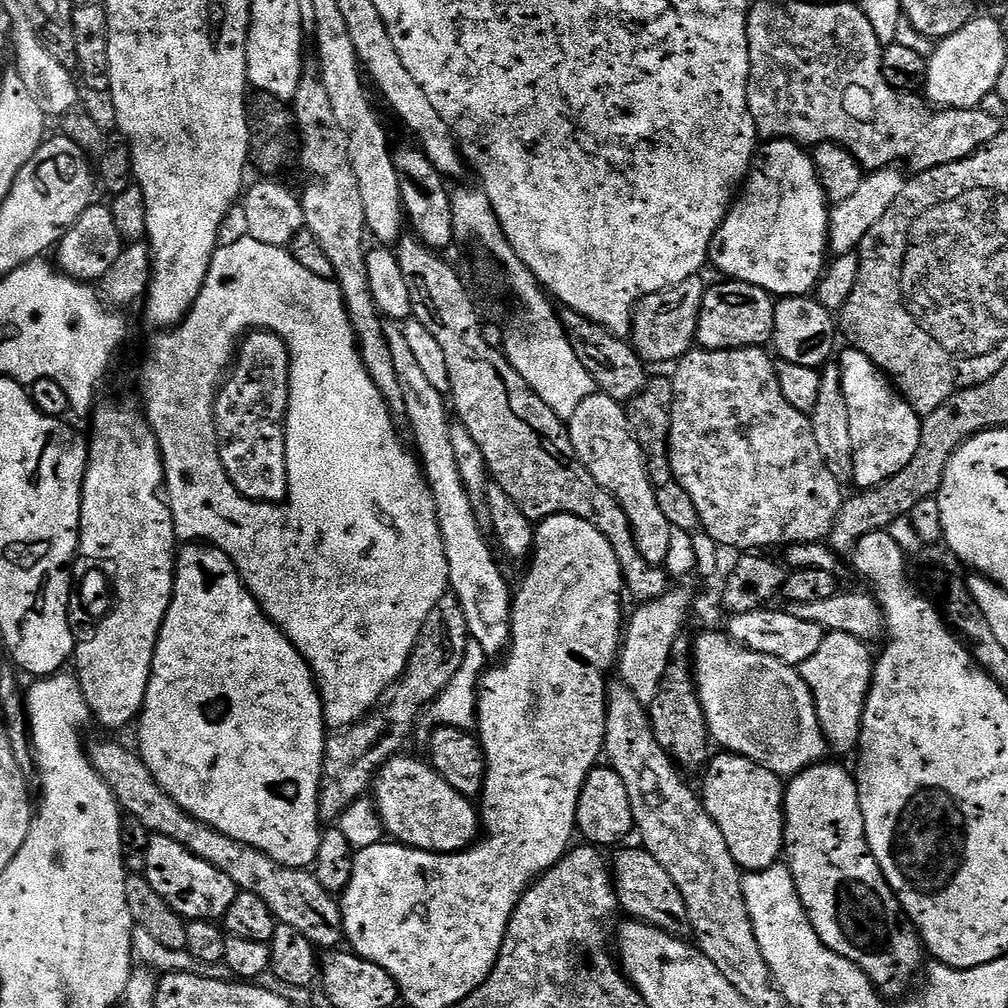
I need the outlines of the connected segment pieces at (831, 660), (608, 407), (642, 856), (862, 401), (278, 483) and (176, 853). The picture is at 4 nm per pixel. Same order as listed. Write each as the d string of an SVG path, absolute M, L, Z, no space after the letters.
M828 632L824 637L822 646L818 646L818 651L815 654L810 654L810 658L806 658L806 662L798 665L799 671L812 691L812 697L818 710L818 720L824 730L824 736L834 752L855 753L860 743L864 707L866 706L868 692L872 688L872 670L874 667L874 656L873 653L868 653L868 648L869 645L865 641L854 638L850 634Z
M594 394L586 398L578 410L574 410L566 423L577 458L586 466L586 470L590 470L594 482L614 494L626 510L632 533L638 542L638 550L642 550L642 558L651 564L663 565L664 559L672 552L674 529L658 506L656 491L648 473L648 463L644 461L642 446L632 433L625 405L612 397Z
M643 846L636 848L621 847L616 857L611 857L610 867L616 886L616 897L620 900L620 908L628 911L627 915L634 920L643 920L653 924L671 936L687 937L692 932L692 923L686 914L686 902L674 886L674 878L666 874L662 862L654 858Z
M848 346L845 349L844 353L839 353L841 356L838 356L838 363L841 367L843 393L846 394L846 410L850 410L850 442L854 442L854 484L857 489L863 490L894 478L894 474L898 474L898 470L902 470L902 466L906 466L910 458L914 458L920 445L922 420L878 365L870 362L866 354L854 347Z
M253 330L238 344L241 353L248 352L244 364L244 380L235 384L231 378L223 381L216 398L216 433L220 439L220 457L226 474L242 495L251 500L263 500L265 504L279 504L288 498L288 399L290 398L289 366L292 356L288 353L288 344L278 334L269 331Z
M155 834L148 837L148 848L142 854L144 868L142 874L158 890L158 894L185 921L211 920L219 921L230 910L230 902L234 902L238 891L236 884L222 870L210 866L198 854L186 850L182 842L174 842L174 838L166 838Z

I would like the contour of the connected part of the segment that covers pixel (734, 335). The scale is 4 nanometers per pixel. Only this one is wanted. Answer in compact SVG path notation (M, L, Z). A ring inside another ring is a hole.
M725 279L724 284L705 287L702 310L696 327L696 344L710 350L759 348L767 345L774 330L776 300L771 292L741 280Z

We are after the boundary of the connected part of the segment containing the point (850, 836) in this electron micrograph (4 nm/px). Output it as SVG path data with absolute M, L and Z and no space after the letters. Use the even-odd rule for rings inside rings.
M829 762L811 764L806 771L800 772L787 781L784 790L784 856L786 857L786 866L794 878L794 886L798 890L798 898L802 902L802 906L806 910L806 914L810 918L810 922L818 934L818 938L822 938L822 942L826 946L830 946L830 950L842 954L842 958L854 962L854 966L858 966L862 969L866 974L866 978L870 978L873 984L876 985L876 991L879 992L881 996L885 998L893 998L892 996L896 996L895 998L904 998L913 991L912 983L915 982L916 975L918 975L918 980L922 969L925 967L926 949L920 939L919 932L917 932L915 926L908 921L908 916L904 913L904 908L898 902L894 890L886 882L886 878L882 874L882 870L878 866L878 862L870 850L868 839L866 838L866 830L864 829L862 806L860 805L860 795L858 794L855 775L853 775L849 769L847 772L840 764L828 763Z

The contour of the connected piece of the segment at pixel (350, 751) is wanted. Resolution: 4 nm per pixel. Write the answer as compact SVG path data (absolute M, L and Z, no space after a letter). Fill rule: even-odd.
M447 592L444 594L442 598L438 600L438 603L436 606L434 606L434 609L430 610L430 613L427 614L426 620L423 623L422 630L419 631L419 636L415 640L415 646L414 650L411 652L411 656L408 659L407 662L407 669L404 671L403 675L396 681L395 684L392 684L391 687L387 689L387 691L384 692L384 695L380 699L380 703L376 705L370 711L367 716L363 718L363 720L360 720L357 724L351 724L349 728L341 728L339 730L333 731L331 735L327 737L324 741L324 761L322 762L322 778L320 779L320 786L321 789L328 790L328 788L344 788L347 786L347 784L356 784L356 794L357 795L365 795L367 792L365 792L368 788L371 787L371 784L374 780L374 775L376 772L380 770L380 768L383 767L383 764L387 760L391 760L392 757L395 755L399 755L405 748L403 748L404 744L407 742L408 738L412 734L412 728L414 726L414 722L417 720L420 712L423 710L425 711L426 707L429 707L431 703L437 699L439 699L445 692L443 692L447 687L448 689L453 685L453 682L459 677L458 673L461 668L462 664L464 662L464 658L466 656L466 650L470 648L470 634L469 634L469 628L466 626L466 616L464 614L464 611L462 611L462 606L458 602L455 595L453 595L451 592Z

